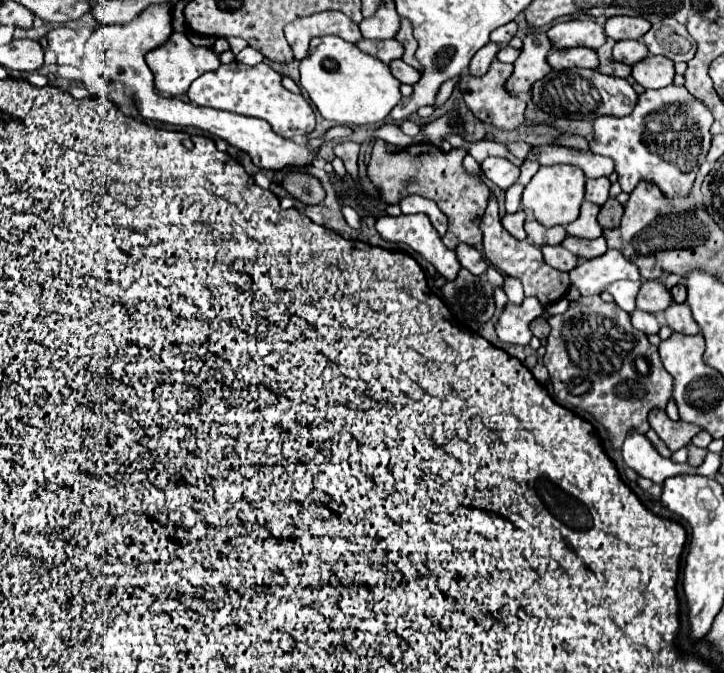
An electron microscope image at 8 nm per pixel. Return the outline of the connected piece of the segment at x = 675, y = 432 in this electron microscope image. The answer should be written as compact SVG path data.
M656 409L656 411L652 411L648 415L648 423L658 433L658 437L666 443L666 447L670 451L678 451L680 447L688 445L690 439L696 433L702 431L698 425L692 425L692 423L684 423L684 421L674 423L674 421L670 421L668 415L664 411L660 411L660 409Z

